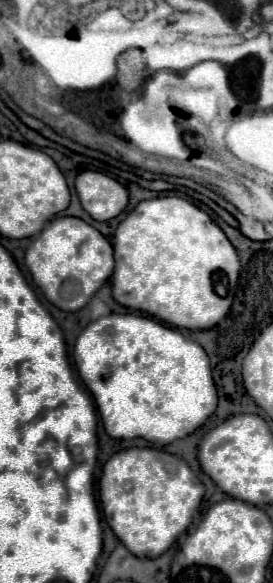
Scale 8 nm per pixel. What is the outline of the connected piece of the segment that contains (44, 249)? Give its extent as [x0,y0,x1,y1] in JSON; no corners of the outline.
[26,216,112,312]

